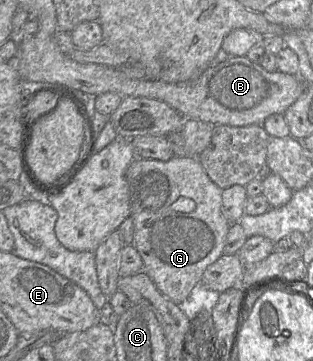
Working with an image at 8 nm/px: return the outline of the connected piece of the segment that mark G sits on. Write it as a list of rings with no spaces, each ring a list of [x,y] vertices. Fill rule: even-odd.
[[[173,157],[168,161],[135,158],[126,171],[131,218],[134,226],[132,245],[139,252],[143,270],[157,289],[175,304],[183,302],[201,280],[206,268],[223,255],[230,223],[222,212],[222,190],[207,175],[197,157]]]

